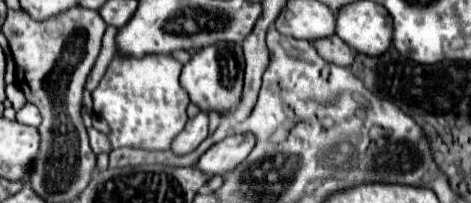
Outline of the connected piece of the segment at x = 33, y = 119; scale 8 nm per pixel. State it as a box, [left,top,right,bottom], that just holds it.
[17,102,41,126]

